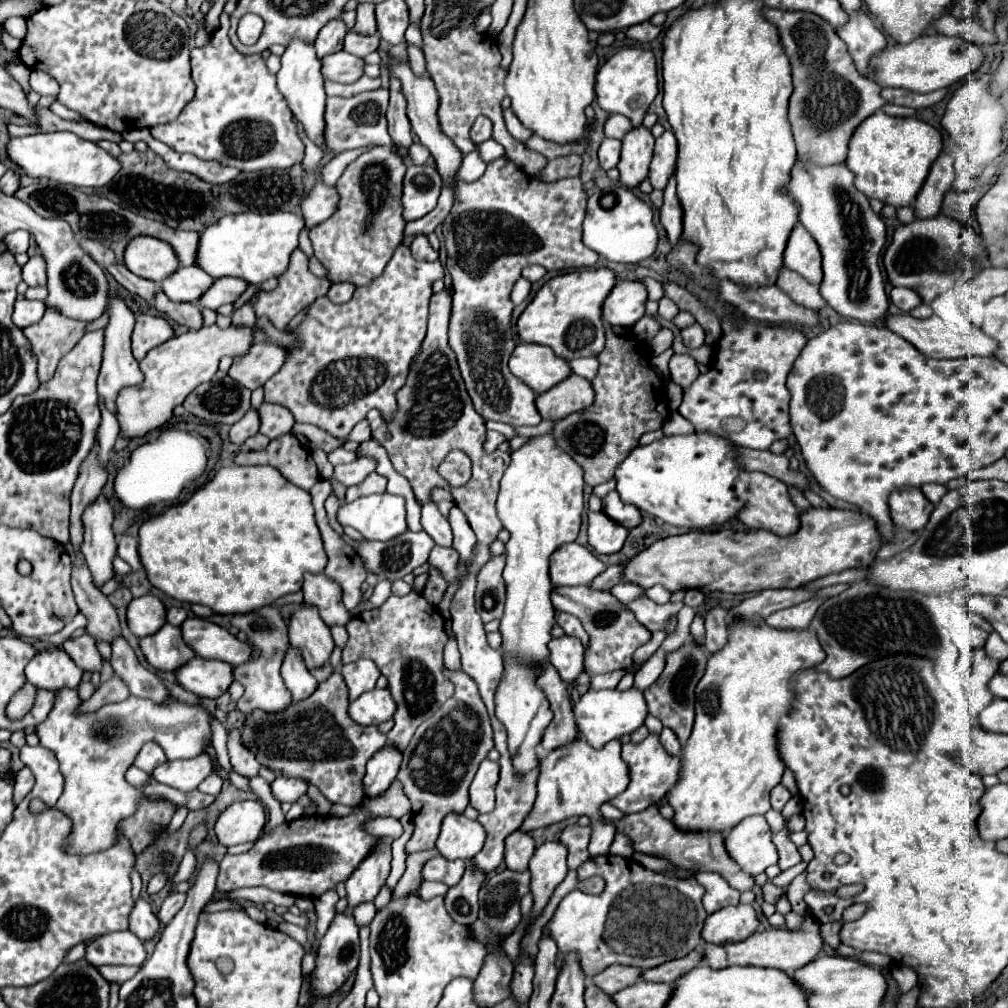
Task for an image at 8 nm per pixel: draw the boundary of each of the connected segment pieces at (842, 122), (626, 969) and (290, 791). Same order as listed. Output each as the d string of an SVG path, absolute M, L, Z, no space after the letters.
M762 8L762 16L778 28L780 46L790 60L794 92L790 96L788 118L798 158L808 166L842 164L856 126L888 104L880 96L880 86L856 72L846 44L820 16L774 8Z
M608 966L604 972L596 974L592 978L592 982L608 994L614 994L630 984L634 984L640 978L642 970L640 968L632 968L632 966Z
M276 778L272 784L272 796L278 802L296 802L304 792L306 792L306 784L298 778Z

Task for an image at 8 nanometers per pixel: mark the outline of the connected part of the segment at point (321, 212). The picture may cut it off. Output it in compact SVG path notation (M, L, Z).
M318 182L312 188L310 196L300 204L304 222L306 222L306 228L312 228L312 226L320 224L322 220L330 218L334 214L336 206L338 206L336 188L328 188L322 182Z

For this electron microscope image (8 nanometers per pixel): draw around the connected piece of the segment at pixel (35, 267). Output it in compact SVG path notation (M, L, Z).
M30 256L30 260L22 266L22 280L28 286L44 286L46 284L46 264L42 256Z

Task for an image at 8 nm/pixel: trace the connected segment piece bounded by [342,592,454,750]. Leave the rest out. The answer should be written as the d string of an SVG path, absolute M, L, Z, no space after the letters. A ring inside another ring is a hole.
M416 592L390 596L380 608L354 616L346 630L348 644L342 650L342 654L346 654L342 664L370 658L388 678L392 698L398 706L394 714L394 728L388 732L388 742L404 750L412 740L414 730L454 694L454 686L442 674L442 650L448 636L444 632L440 610Z

